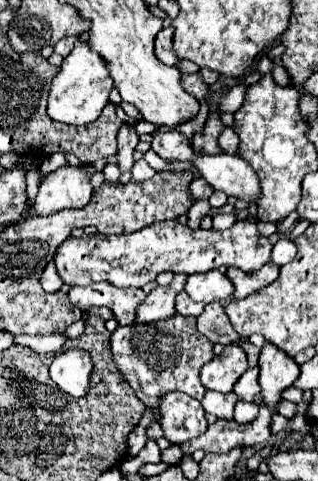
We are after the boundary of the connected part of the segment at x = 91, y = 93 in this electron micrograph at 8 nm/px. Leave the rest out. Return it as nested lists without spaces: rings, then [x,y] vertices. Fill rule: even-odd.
[[[79,38],[73,54],[69,58],[63,58],[61,72],[51,82],[49,92],[49,106],[47,114],[53,120],[65,122],[65,124],[89,124],[97,120],[105,104],[109,102],[109,92],[113,88],[113,80],[109,78],[109,70],[103,62],[103,58],[97,52],[89,50],[89,42]]]

